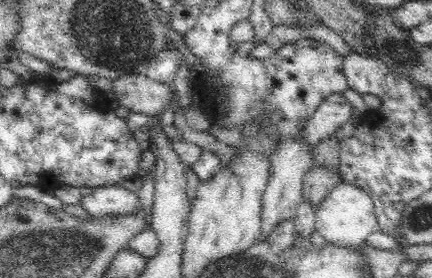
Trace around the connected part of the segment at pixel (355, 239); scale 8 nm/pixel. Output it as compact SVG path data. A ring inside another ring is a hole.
M341 181L316 205L316 230L327 243L338 247L363 245L371 233L378 230L373 198L351 183Z

